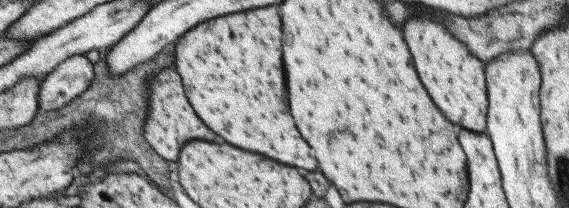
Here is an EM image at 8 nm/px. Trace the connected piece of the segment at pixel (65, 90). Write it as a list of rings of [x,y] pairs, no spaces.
[[[84,55],[66,59],[44,80],[39,92],[41,111],[57,111],[82,96],[94,83],[94,63]]]

